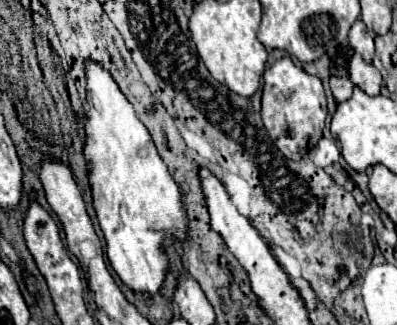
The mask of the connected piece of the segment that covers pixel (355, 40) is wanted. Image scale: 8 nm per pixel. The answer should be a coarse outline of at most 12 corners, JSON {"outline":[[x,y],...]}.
{"outline":[[362,20],[350,28],[350,46],[366,60],[374,58],[374,34]]}

